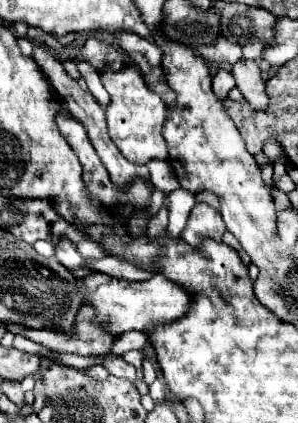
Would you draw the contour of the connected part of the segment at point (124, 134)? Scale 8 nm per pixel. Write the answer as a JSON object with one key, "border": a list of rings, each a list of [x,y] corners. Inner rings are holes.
{"border":[[[103,65],[99,69],[99,75],[103,87],[111,95],[111,103],[105,107],[107,127],[121,155],[137,165],[145,165],[149,159],[167,159],[167,145],[161,137],[161,129],[167,119],[167,107],[161,97],[153,93],[153,89],[149,89],[145,79],[141,77],[141,71],[137,71],[135,65],[123,67],[119,71],[113,71],[111,65]]]}

